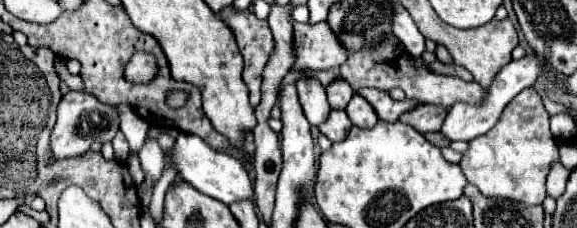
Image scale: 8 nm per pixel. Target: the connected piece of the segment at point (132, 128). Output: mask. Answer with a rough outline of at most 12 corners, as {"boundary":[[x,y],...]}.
{"boundary":[[126,104],[120,106],[120,130],[130,152],[138,154],[148,122]]}

